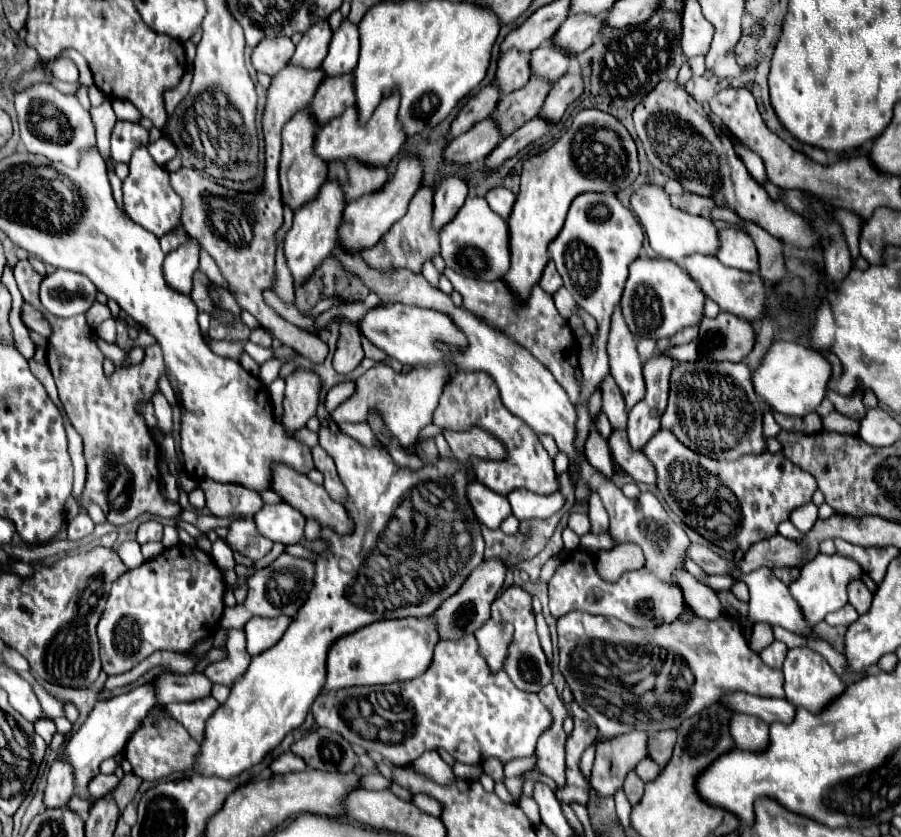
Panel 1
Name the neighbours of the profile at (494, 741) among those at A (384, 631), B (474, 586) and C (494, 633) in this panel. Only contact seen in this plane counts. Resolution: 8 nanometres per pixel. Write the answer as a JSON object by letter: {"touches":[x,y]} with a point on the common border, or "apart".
{"A":{"touches":[390,683]},"B":{"touches":[458,637]},"C":{"touches":[483,657]}}

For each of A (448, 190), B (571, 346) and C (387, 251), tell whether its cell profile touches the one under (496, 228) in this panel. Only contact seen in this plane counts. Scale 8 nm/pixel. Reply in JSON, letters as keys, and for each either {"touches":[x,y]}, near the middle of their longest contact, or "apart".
{"A":{"touches":[455,214]},"B":{"touches":[471,277]},"C":{"touches":[439,241]}}

